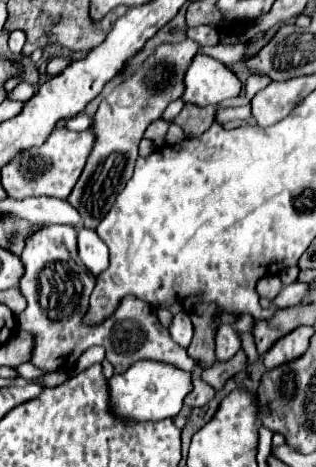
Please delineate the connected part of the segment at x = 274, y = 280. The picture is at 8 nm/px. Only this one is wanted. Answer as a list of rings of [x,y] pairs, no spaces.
[[[273,275],[273,277],[263,277],[263,279],[257,281],[257,293],[259,293],[259,297],[271,299],[271,297],[279,291],[279,287],[281,287],[281,281],[279,281],[277,275]]]

